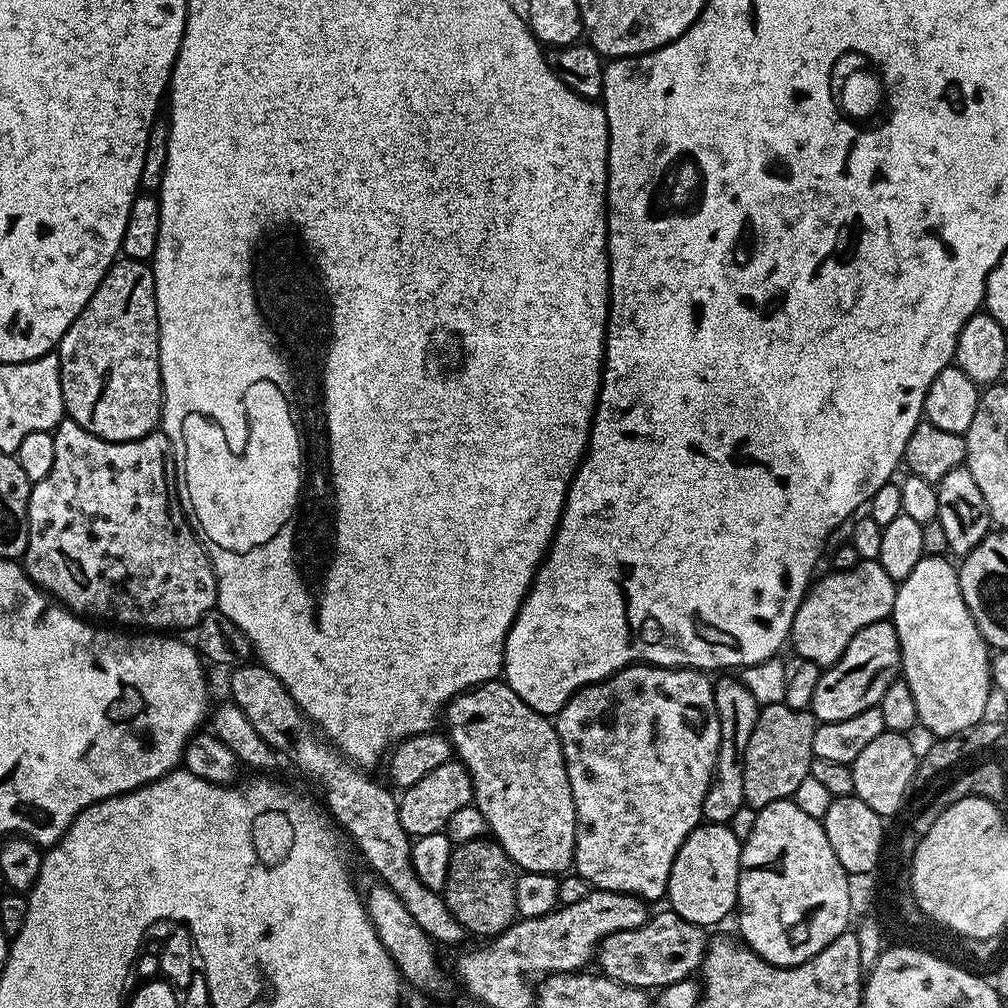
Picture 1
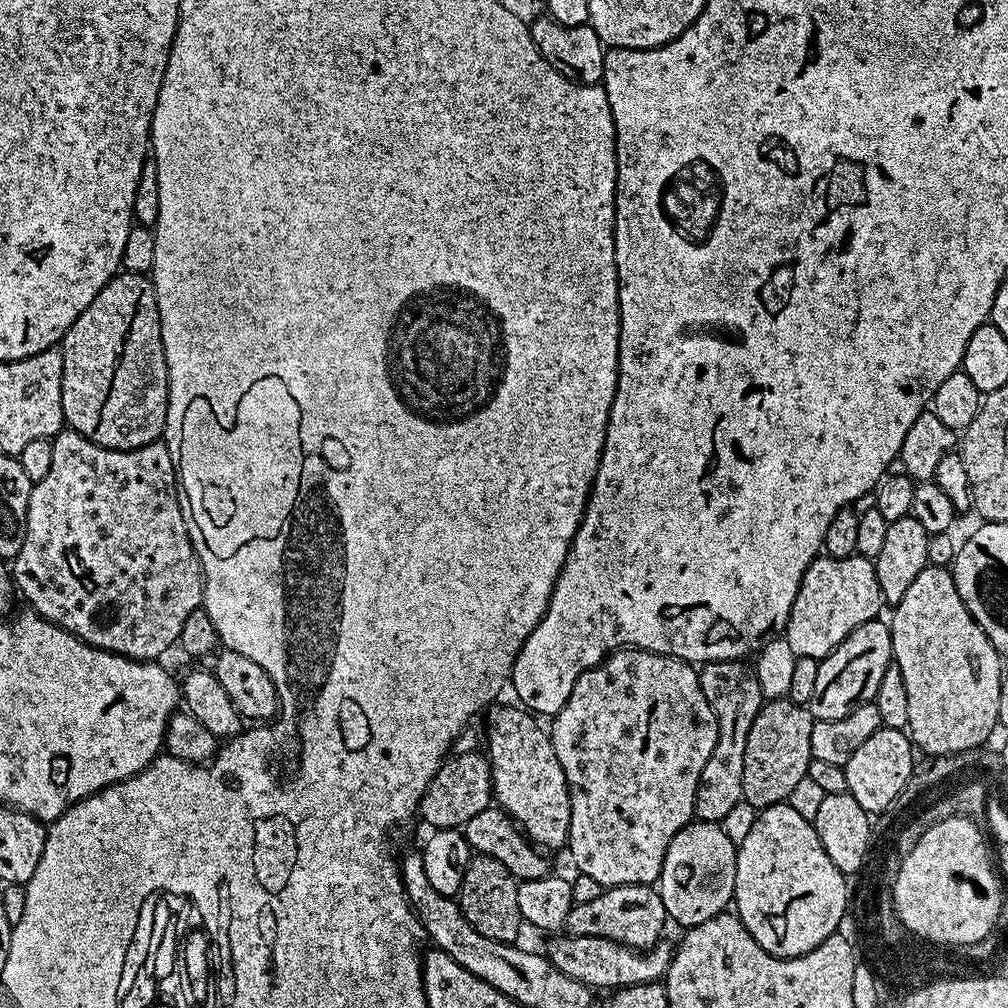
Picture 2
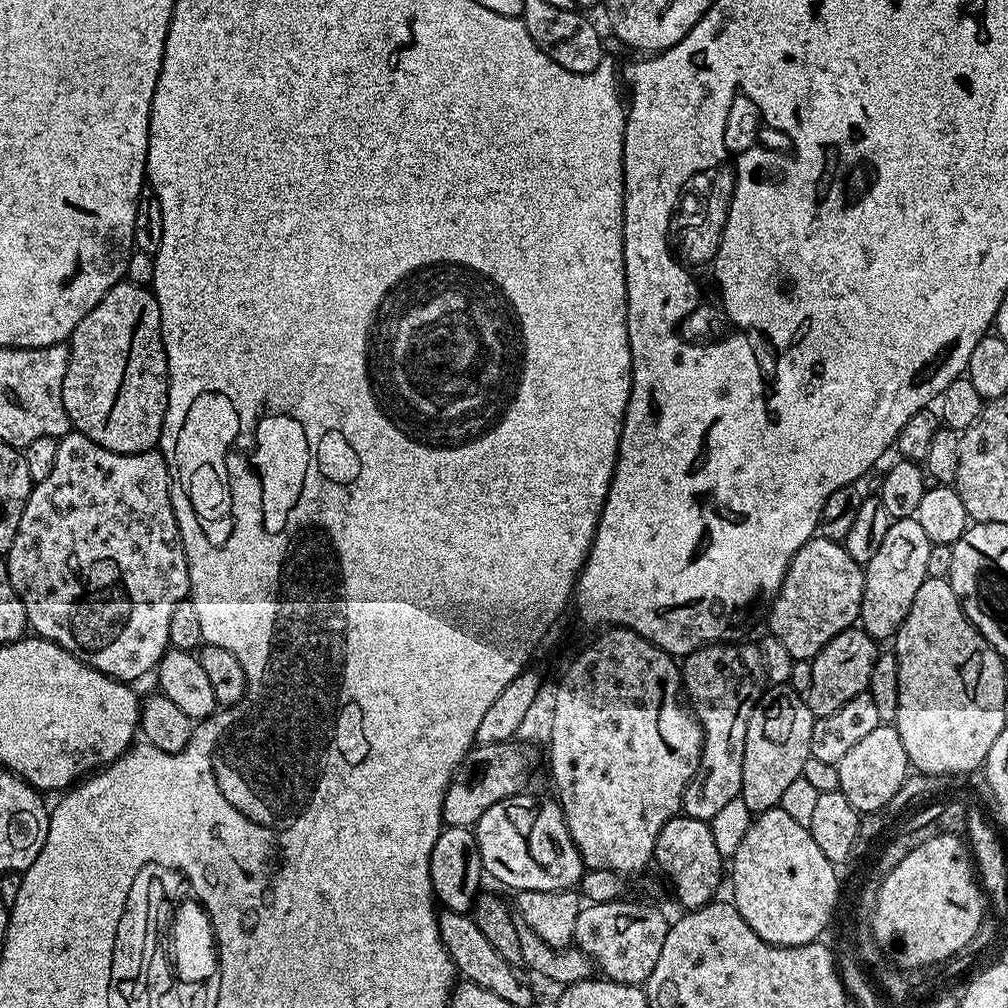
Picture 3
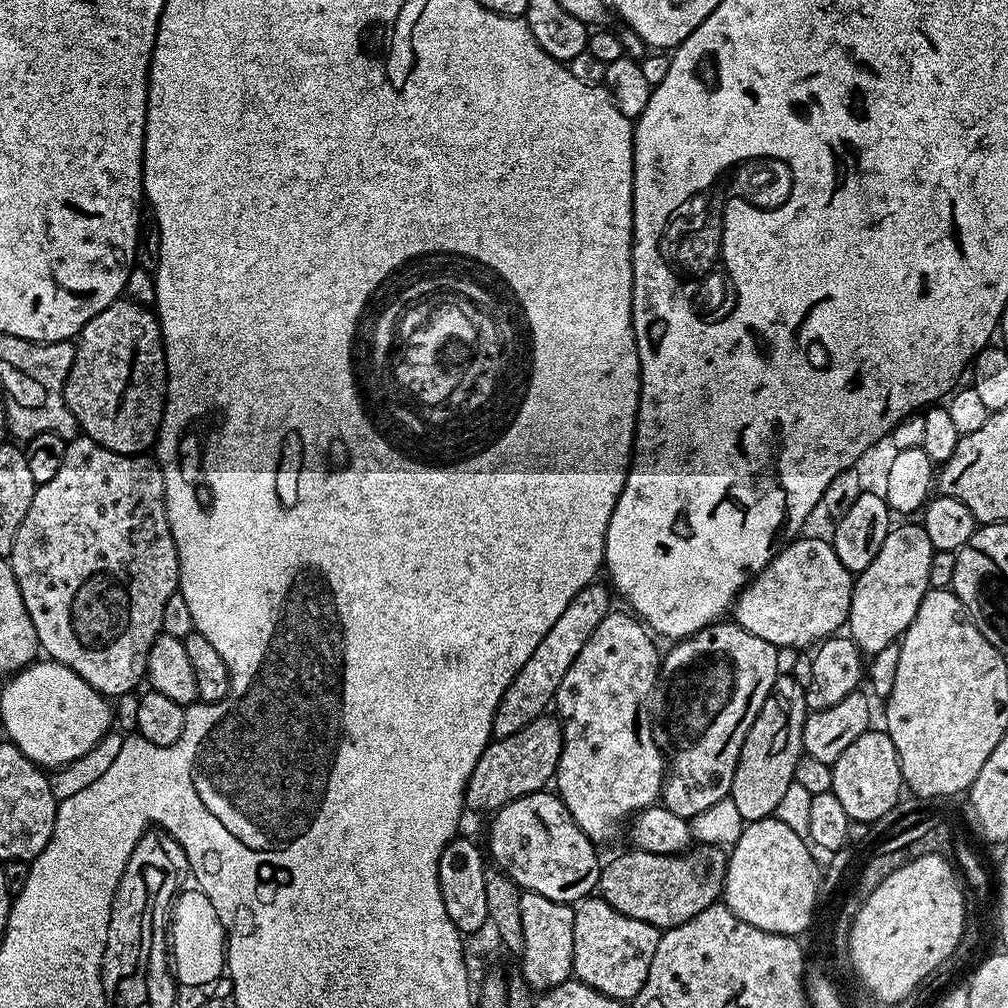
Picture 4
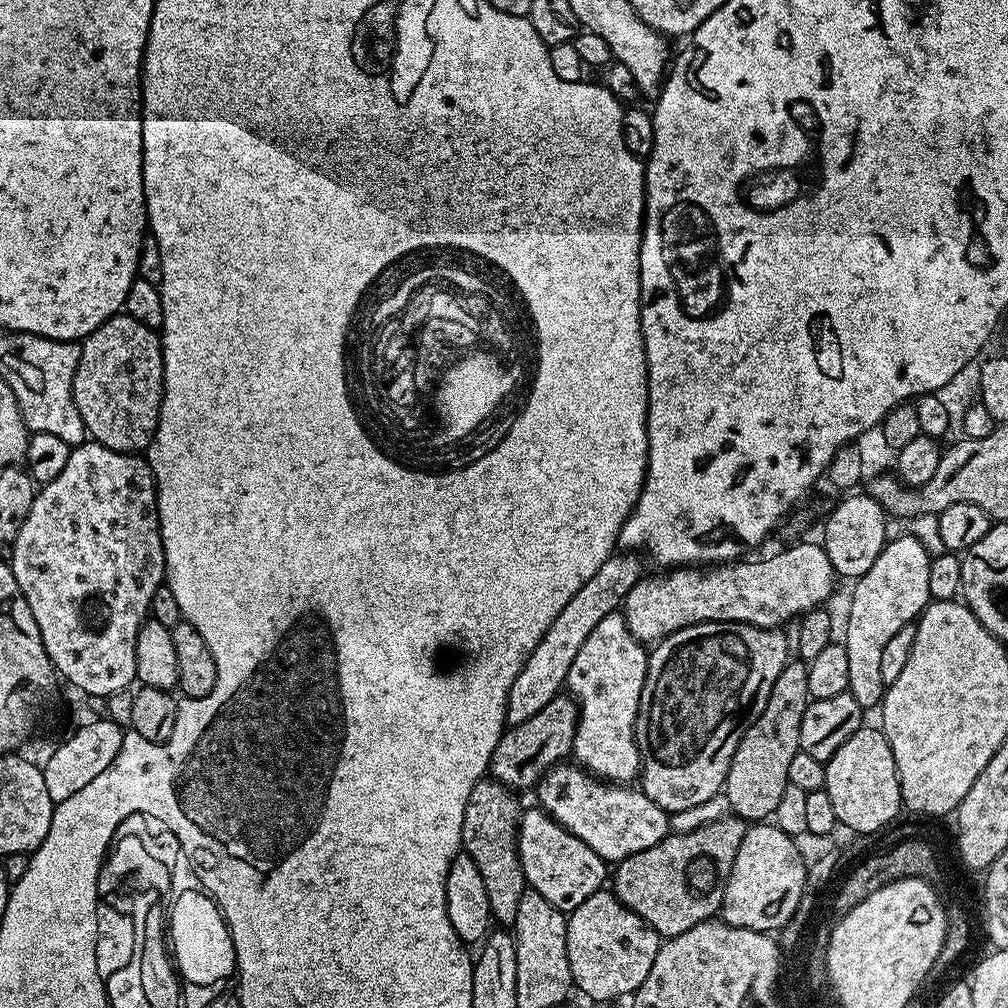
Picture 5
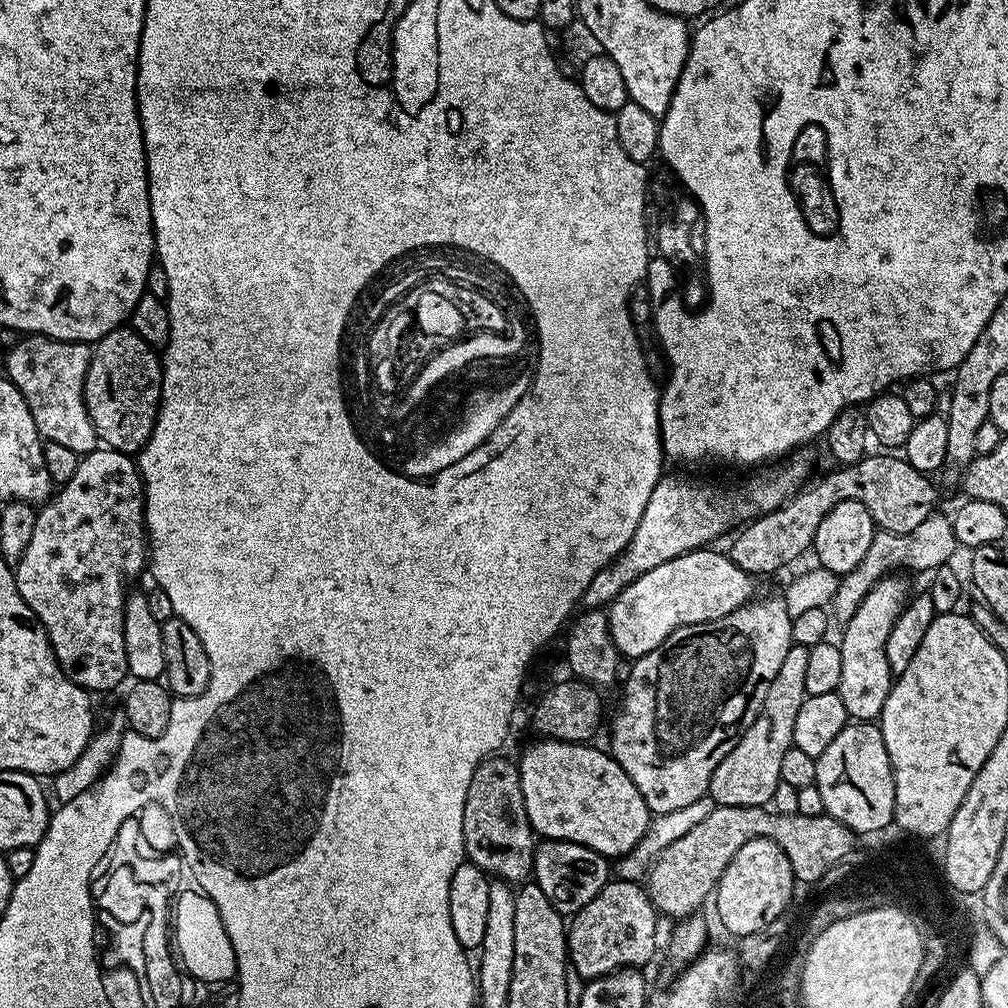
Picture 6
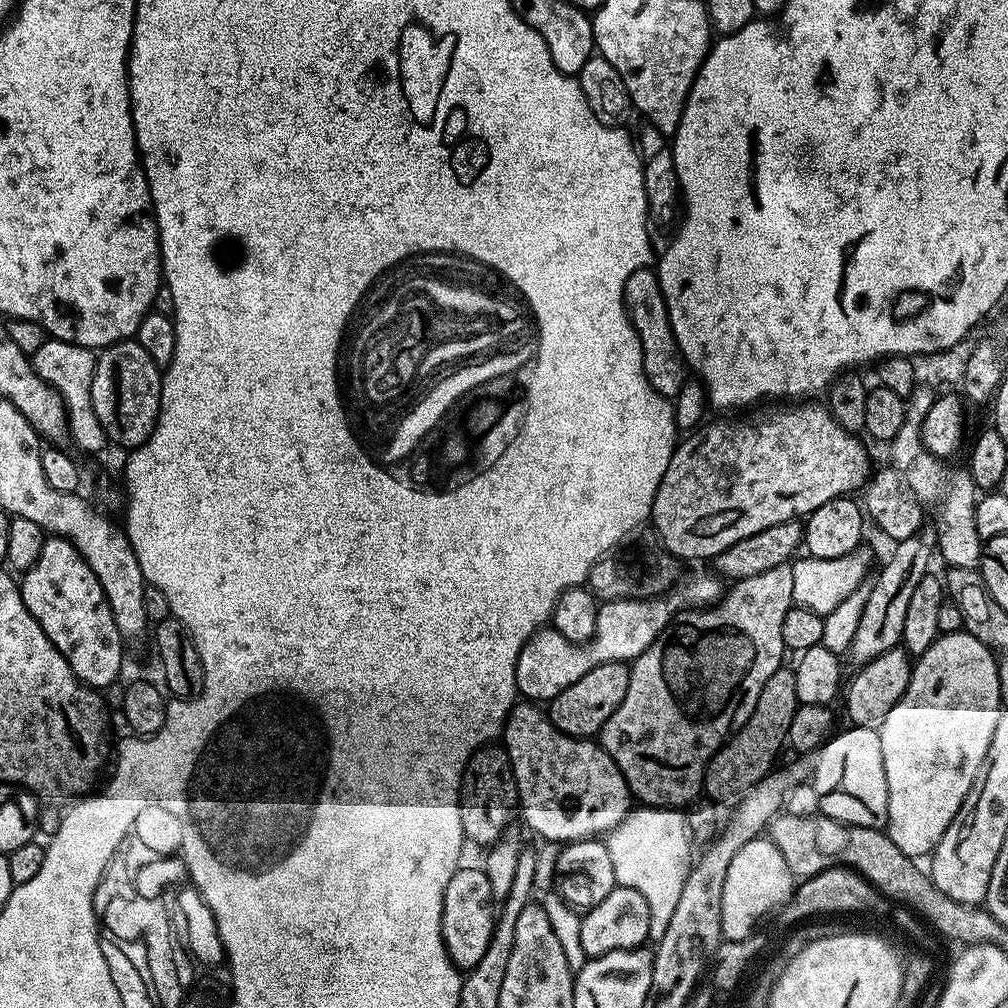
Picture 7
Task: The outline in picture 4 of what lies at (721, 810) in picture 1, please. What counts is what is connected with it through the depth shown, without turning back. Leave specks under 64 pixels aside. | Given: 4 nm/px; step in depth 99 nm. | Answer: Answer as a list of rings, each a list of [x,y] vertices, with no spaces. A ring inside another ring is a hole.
[[[735,622],[714,623],[693,636],[675,641],[671,647],[669,652],[663,653],[658,681],[659,691],[664,691],[664,732],[668,735],[662,804],[689,821],[730,796],[742,742],[750,726],[754,726],[754,718],[758,718],[766,694],[770,694],[776,677],[780,675],[778,654],[777,648],[766,642],[766,638],[750,634],[750,630]]]

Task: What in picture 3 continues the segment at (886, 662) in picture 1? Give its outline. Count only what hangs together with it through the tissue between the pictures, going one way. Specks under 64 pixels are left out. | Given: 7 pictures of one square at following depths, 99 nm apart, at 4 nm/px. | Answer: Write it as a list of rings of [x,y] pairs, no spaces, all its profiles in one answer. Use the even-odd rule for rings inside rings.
[[[853,626],[834,634],[830,642],[826,642],[823,650],[817,656],[813,656],[810,661],[812,673],[808,676],[806,699],[813,717],[834,714],[834,710],[846,706],[850,698],[867,692],[877,655],[877,641],[859,626]]]

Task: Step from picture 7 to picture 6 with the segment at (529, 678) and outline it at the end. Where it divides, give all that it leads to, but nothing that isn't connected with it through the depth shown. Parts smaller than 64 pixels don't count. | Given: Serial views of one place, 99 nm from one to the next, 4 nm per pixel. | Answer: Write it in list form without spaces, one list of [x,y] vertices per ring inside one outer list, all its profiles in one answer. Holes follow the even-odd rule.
[[[715,547],[699,548],[693,552],[682,554],[678,558],[670,558],[670,562],[662,562],[662,566],[654,566],[654,570],[646,570],[630,586],[626,586],[612,599],[611,604],[607,605],[608,625],[614,646],[620,652],[621,657],[635,658],[650,654],[674,630],[681,626],[691,624],[701,624],[702,622],[714,622],[718,618],[726,618],[726,614],[734,614],[734,610],[743,608],[749,600],[757,595],[757,581],[746,570],[738,570],[734,566],[731,555],[715,552]]]

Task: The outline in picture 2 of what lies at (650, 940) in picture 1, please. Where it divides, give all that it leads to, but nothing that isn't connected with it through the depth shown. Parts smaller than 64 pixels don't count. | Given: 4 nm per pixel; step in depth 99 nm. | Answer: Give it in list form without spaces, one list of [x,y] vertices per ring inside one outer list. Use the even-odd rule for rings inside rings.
[[[556,934],[549,940],[552,941],[542,948],[543,955],[548,957],[548,961],[562,974],[566,974],[566,978],[574,978],[574,982],[582,982],[591,990],[615,990],[629,988],[635,984],[654,984],[663,981],[674,951],[673,945],[668,945],[667,942],[655,944],[653,948],[637,950],[597,936]]]

